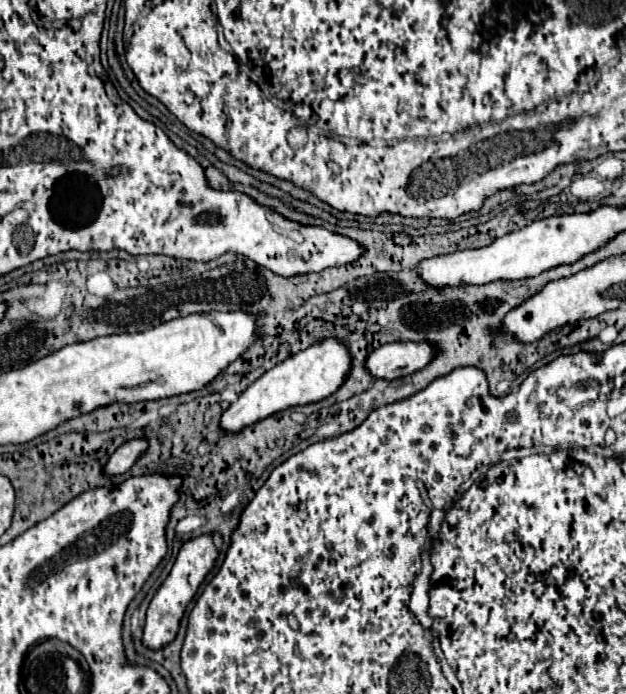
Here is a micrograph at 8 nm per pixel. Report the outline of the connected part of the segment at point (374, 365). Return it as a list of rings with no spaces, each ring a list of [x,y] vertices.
[[[387,343],[371,351],[365,359],[365,369],[375,379],[397,379],[409,375],[433,359],[429,343]]]

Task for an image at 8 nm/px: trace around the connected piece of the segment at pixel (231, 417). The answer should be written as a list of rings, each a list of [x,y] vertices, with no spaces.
[[[325,339],[305,351],[299,351],[297,355],[291,355],[289,359],[269,369],[245,393],[241,393],[237,401],[231,403],[231,407],[223,413],[221,427],[225,427],[225,431],[241,431],[241,427],[257,423],[265,419],[265,415],[273,415],[295,405],[321,401],[339,389],[349,367],[349,351],[345,351],[345,345],[337,339]]]

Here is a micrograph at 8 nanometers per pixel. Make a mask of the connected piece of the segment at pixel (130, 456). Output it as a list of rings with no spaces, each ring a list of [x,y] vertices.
[[[139,437],[139,439],[131,439],[127,443],[123,443],[109,459],[109,463],[105,465],[105,473],[107,475],[121,475],[127,469],[131,469],[131,465],[149,449],[149,441],[147,437]]]

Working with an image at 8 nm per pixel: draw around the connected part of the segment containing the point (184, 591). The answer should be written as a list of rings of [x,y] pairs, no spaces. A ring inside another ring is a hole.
[[[211,535],[195,537],[181,547],[169,577],[163,581],[163,585],[159,587],[159,591],[155,593],[155,597],[147,609],[147,621],[145,621],[145,629],[143,629],[143,643],[147,647],[157,649],[157,647],[163,647],[165,643],[171,643],[175,639],[177,629],[179,629],[179,621],[185,613],[185,607],[189,605],[189,601],[197,593],[205,575],[211,571],[215,559],[217,559],[217,549],[213,545]]]

